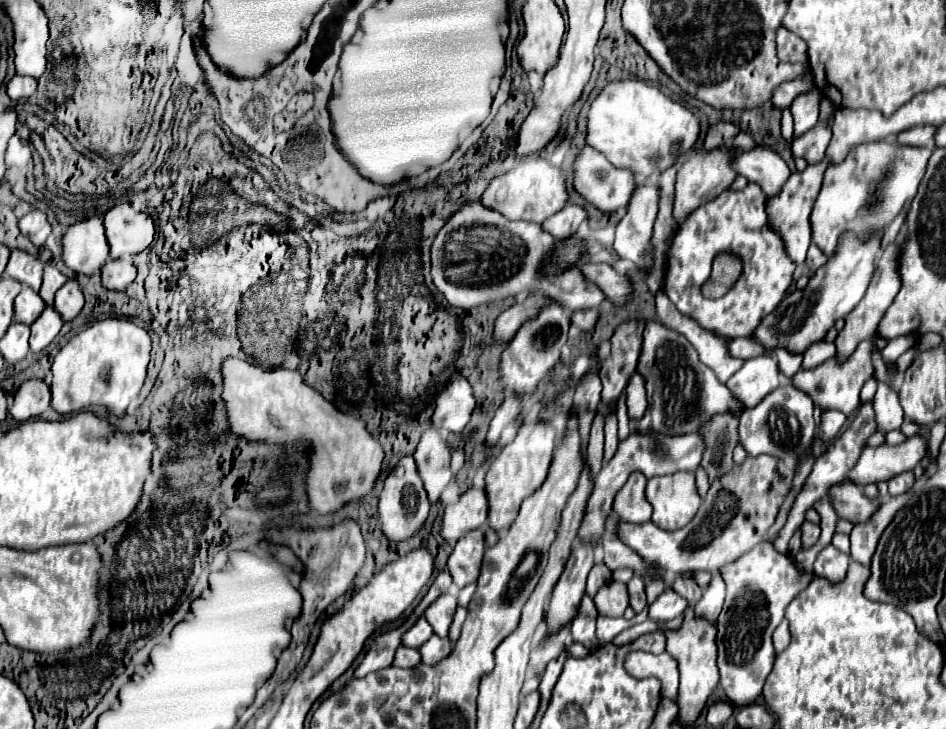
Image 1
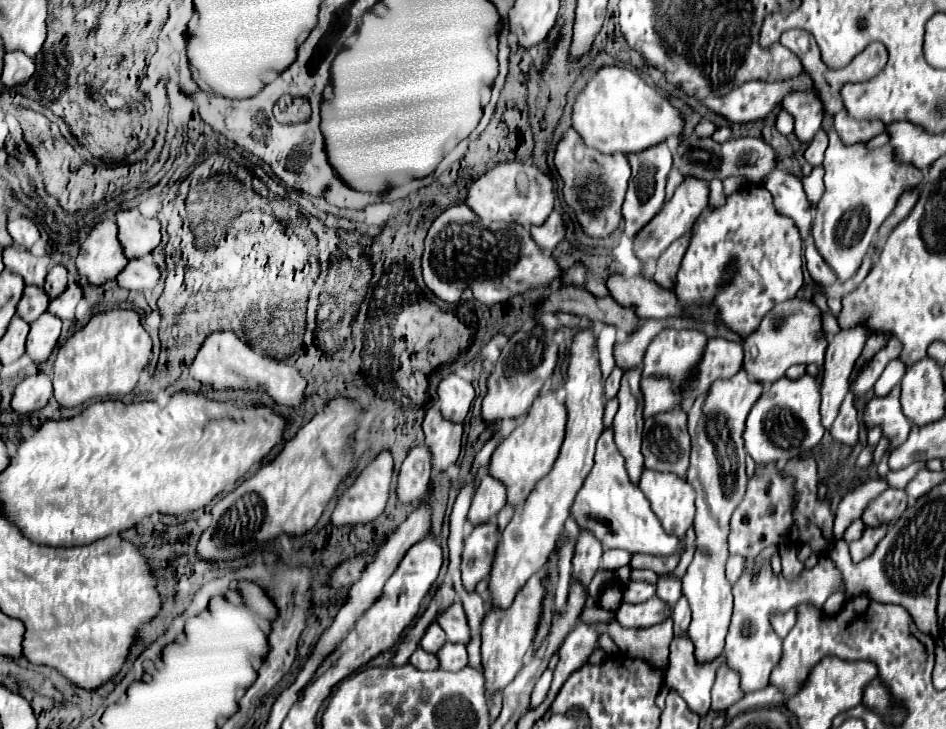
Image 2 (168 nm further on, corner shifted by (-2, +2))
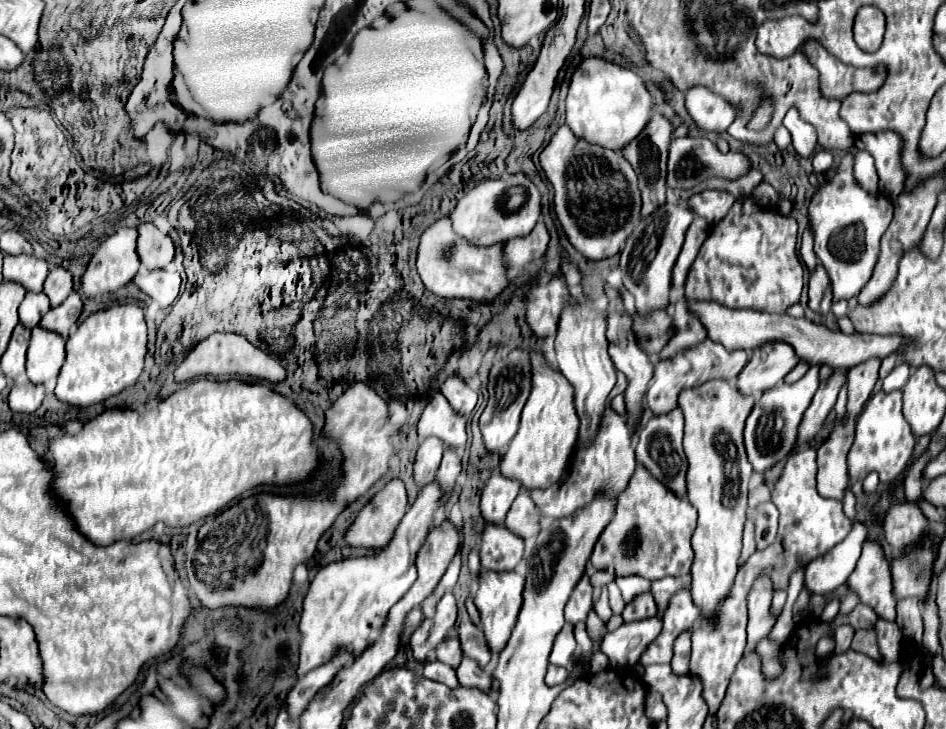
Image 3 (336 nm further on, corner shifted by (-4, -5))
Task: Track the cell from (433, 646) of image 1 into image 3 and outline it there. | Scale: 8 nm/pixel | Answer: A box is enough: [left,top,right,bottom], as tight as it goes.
[457,658,493,692]

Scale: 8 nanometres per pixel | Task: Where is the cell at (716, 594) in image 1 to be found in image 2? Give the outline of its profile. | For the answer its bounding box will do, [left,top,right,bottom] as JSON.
[727,555,743,585]

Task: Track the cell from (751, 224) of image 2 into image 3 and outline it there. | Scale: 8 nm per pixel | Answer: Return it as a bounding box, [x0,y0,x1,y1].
[685,198,803,314]

